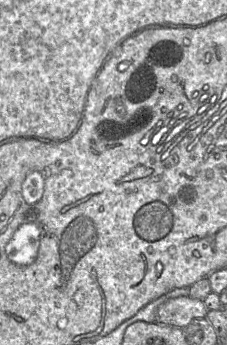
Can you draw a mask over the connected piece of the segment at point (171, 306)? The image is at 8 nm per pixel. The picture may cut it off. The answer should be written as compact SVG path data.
M180 296L169 299L158 307L156 322L183 329L193 319L205 318L208 311L203 300Z

